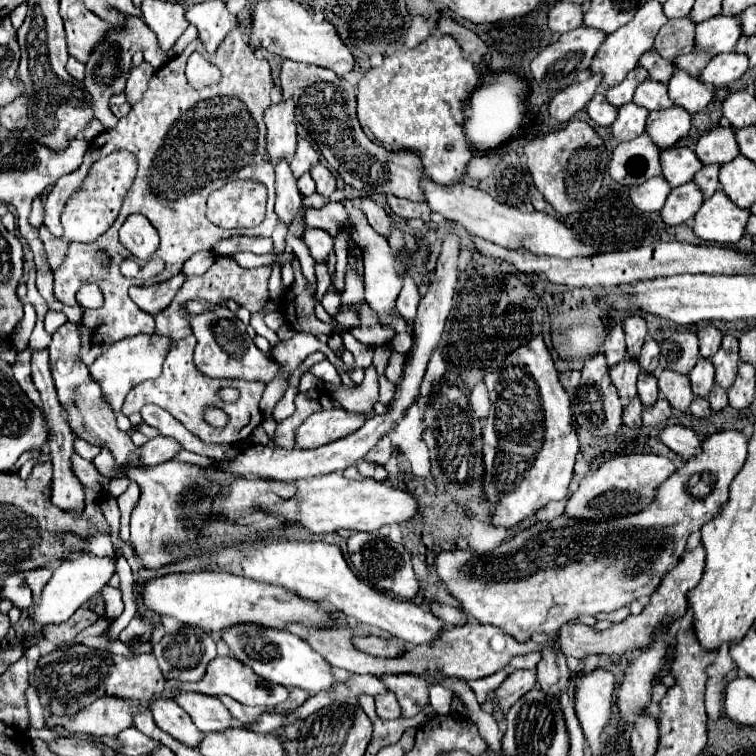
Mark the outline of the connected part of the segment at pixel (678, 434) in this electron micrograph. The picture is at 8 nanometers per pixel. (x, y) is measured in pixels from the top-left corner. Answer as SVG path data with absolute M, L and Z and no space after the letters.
M669 425L665 429L661 429L659 433L661 443L665 443L671 451L683 455L683 457L695 457L701 453L701 439L699 435L689 429L689 427L681 427L681 425Z

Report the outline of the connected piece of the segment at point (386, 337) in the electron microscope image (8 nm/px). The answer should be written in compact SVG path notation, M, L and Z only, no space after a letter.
M363 303L363 315L361 317L363 317L363 325L353 329L353 333L355 333L357 341L361 341L363 345L369 345L375 349L375 347L389 343L395 337L395 333L389 327L379 325L377 315L369 309L367 303Z

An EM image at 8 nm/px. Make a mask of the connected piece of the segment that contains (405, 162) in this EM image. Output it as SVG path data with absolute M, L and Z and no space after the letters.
M285 59L281 67L281 89L283 99L291 99L297 105L297 123L309 131L329 167L335 169L347 185L375 195L395 195L409 201L425 201L421 181L427 179L427 175L421 167L421 159L409 151L387 151L363 133L355 113L355 87L351 83L343 81L343 77L329 69Z

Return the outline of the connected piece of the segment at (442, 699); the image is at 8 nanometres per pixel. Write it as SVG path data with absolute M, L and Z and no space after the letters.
M431 685L431 707L435 713L439 715L447 715L449 707L451 707L451 699L453 699L453 691L449 691L443 685Z

